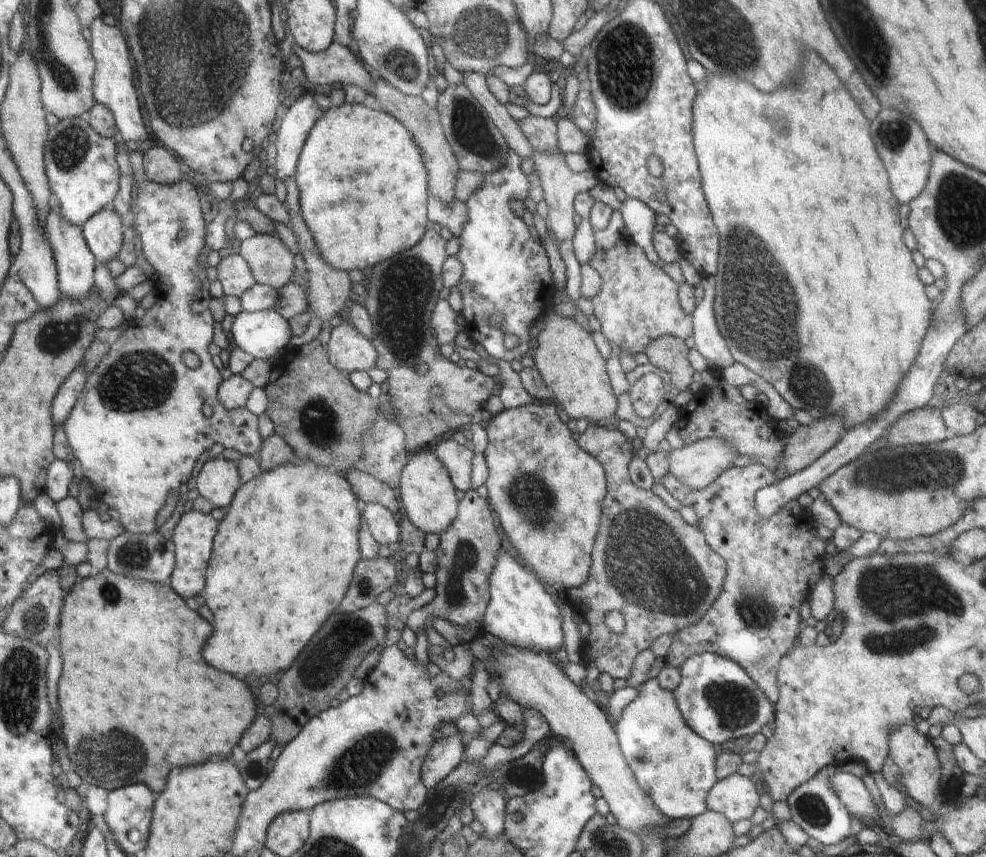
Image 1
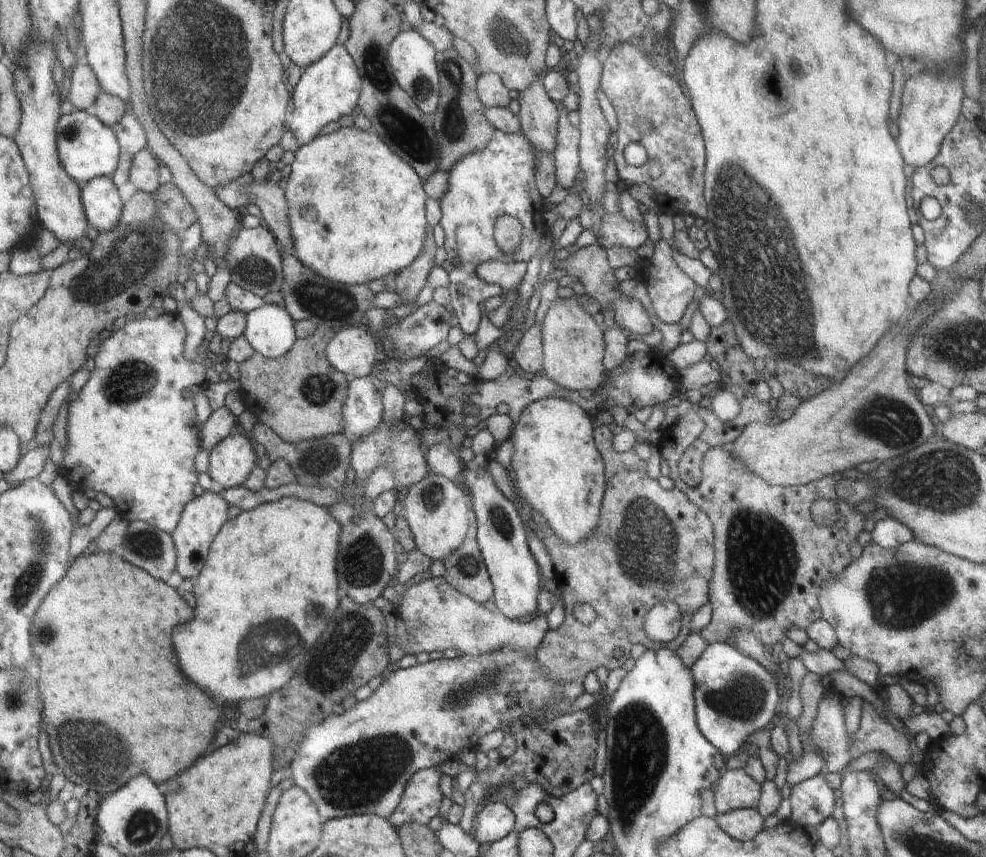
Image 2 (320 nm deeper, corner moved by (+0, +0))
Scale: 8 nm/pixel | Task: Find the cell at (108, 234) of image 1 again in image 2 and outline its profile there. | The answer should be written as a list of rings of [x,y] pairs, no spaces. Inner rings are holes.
[[[99,176],[83,187],[89,222],[98,232],[110,230],[120,218],[124,201],[110,176]]]

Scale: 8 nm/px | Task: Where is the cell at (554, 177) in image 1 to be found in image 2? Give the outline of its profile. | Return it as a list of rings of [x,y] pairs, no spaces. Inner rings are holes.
[[[538,78],[531,88],[519,94],[520,124],[522,134],[535,150],[552,156],[556,150],[559,104],[548,98],[543,78]]]

